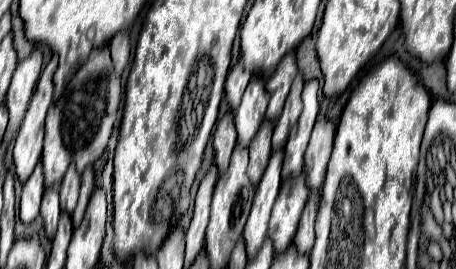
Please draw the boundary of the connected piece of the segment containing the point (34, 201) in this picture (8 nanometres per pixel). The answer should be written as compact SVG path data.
M41 164L35 166L33 174L29 176L29 180L23 186L21 192L21 204L19 204L19 216L23 224L33 222L39 216L39 204L41 204L41 196L45 192L43 186L43 172L41 172Z

